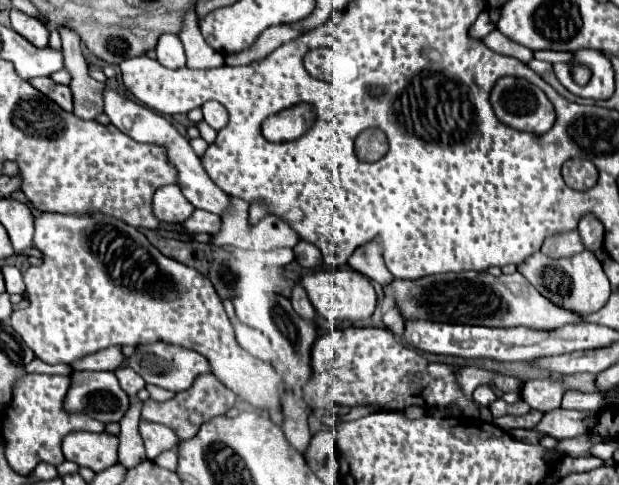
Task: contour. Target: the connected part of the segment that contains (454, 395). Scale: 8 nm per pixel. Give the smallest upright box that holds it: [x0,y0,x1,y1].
[303,328,480,418]

